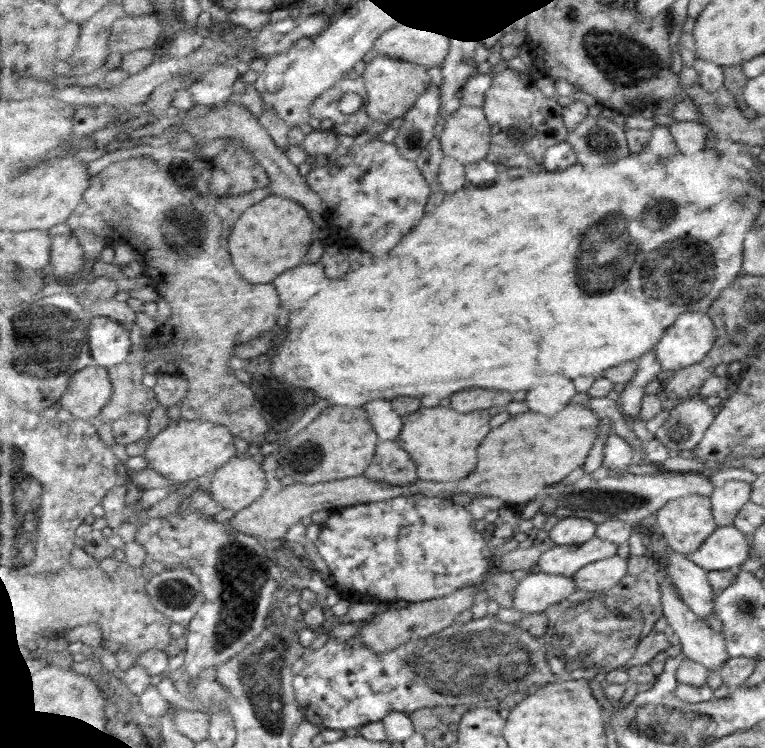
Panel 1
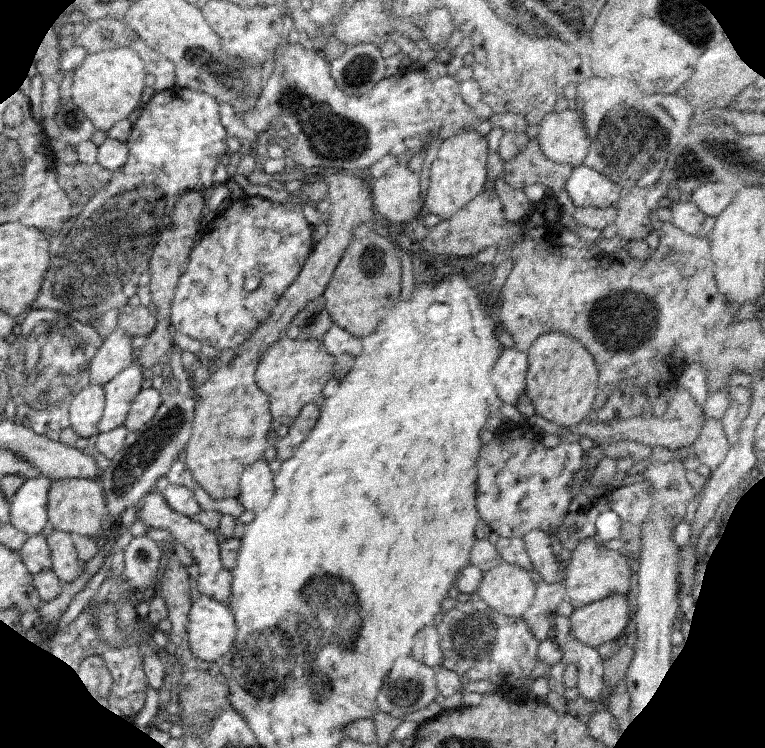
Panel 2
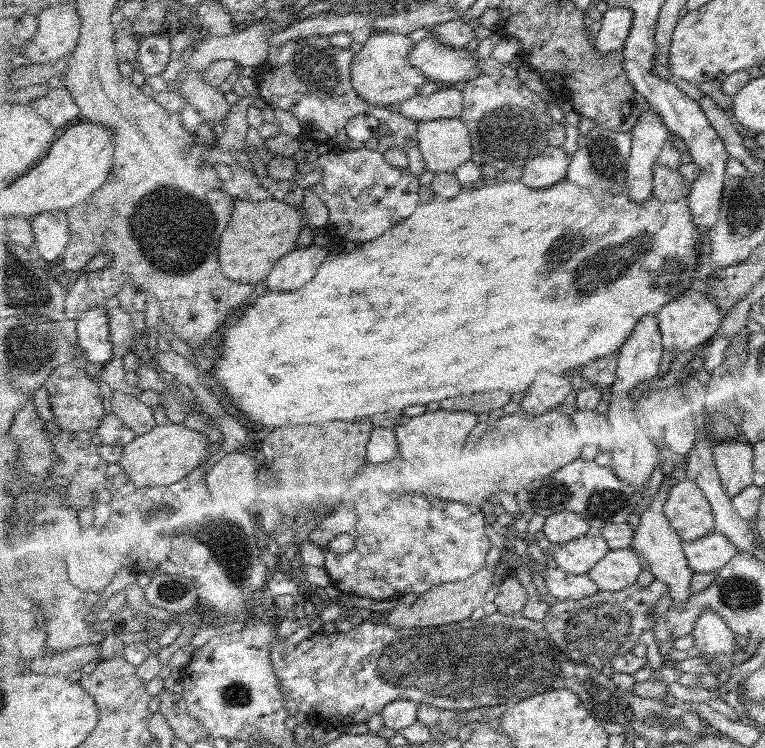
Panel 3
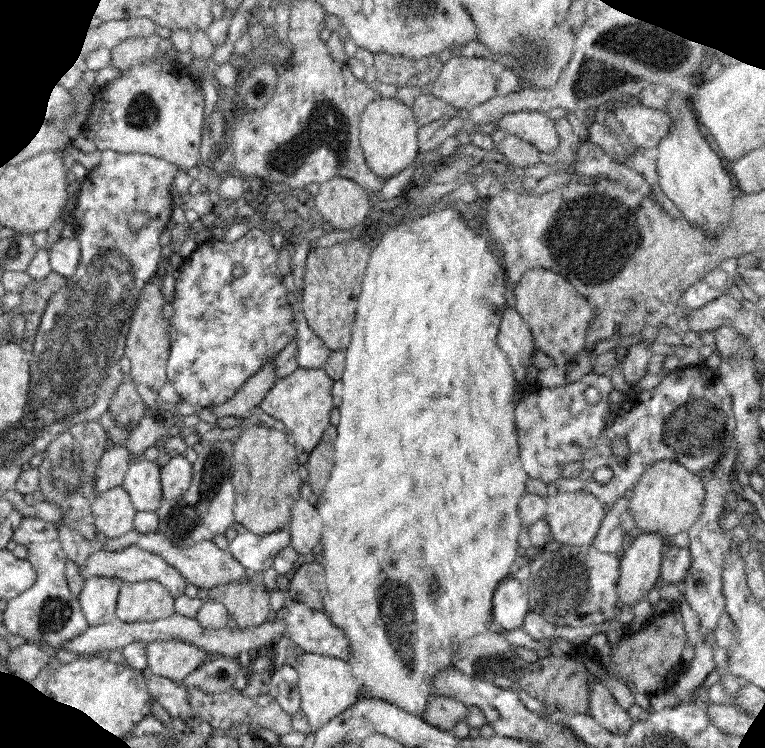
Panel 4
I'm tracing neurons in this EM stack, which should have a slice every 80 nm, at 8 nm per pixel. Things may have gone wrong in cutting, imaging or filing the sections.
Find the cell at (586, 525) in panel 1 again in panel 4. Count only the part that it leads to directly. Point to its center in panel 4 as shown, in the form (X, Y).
(175, 477)

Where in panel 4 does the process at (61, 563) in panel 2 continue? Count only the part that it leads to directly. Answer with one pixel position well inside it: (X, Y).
(170, 660)

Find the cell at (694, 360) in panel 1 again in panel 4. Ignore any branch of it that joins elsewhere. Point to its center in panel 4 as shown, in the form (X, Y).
(326, 687)

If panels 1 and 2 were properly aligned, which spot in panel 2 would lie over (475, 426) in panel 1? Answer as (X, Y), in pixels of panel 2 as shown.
(282, 409)

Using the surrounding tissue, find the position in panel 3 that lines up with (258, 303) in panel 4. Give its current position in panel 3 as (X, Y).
(369, 513)

